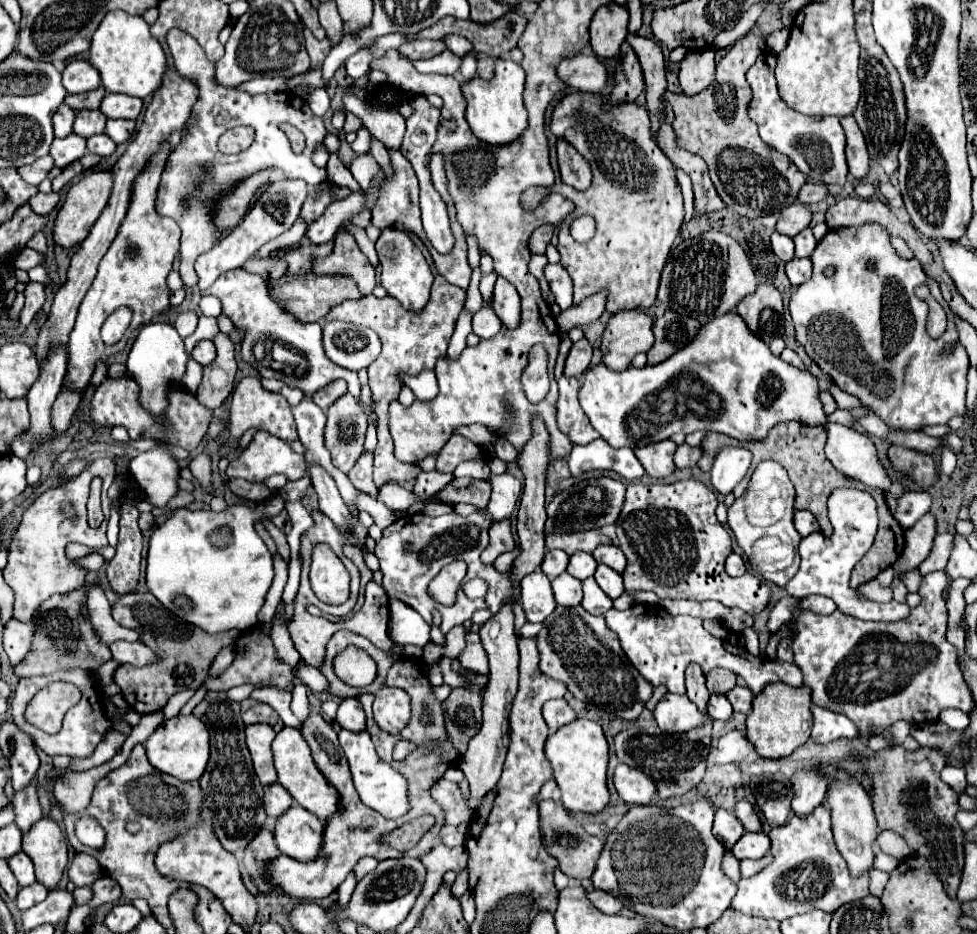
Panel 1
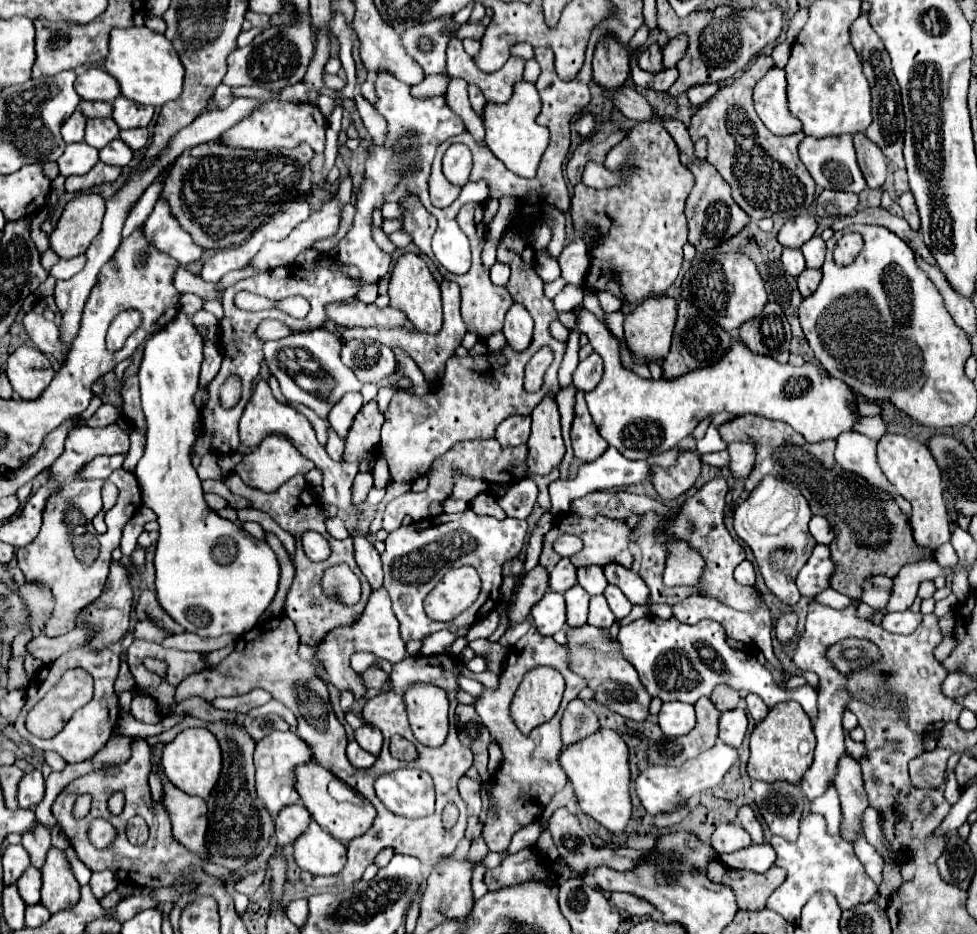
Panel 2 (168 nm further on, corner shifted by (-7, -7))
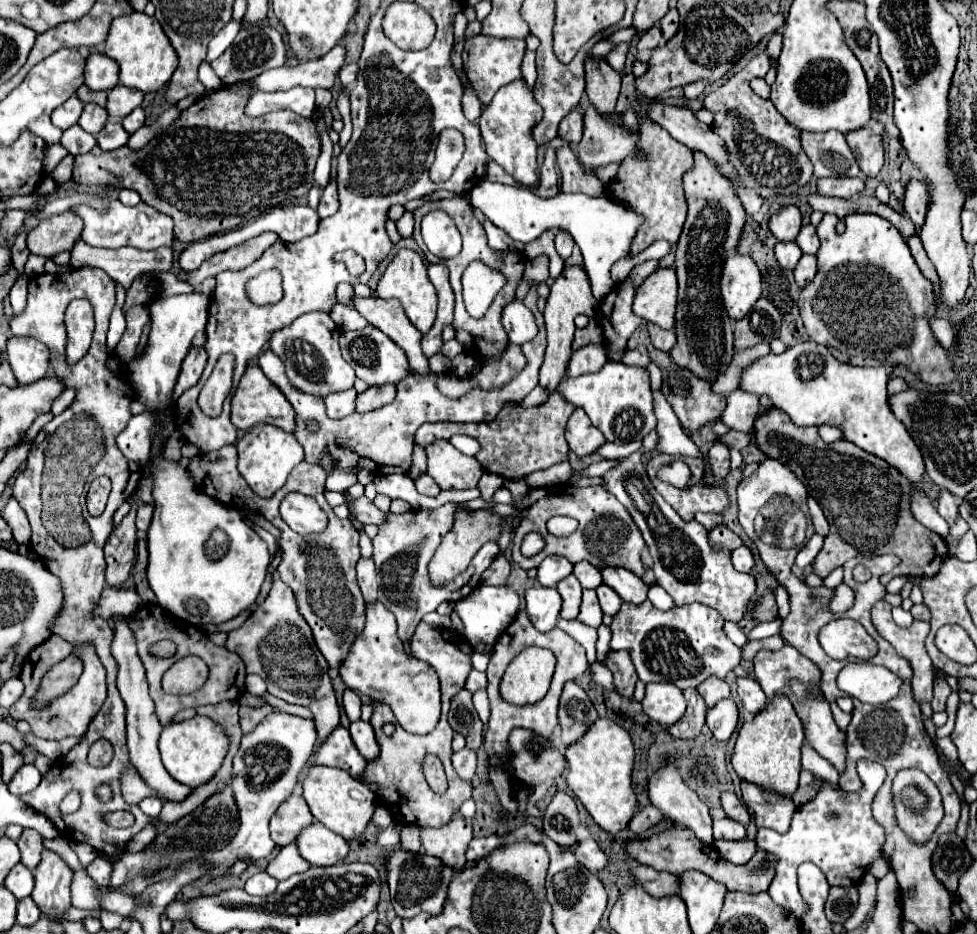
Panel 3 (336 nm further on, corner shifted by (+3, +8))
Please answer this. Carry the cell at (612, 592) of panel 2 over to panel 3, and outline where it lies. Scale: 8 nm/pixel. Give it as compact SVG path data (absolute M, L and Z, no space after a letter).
M600 585L600 587L596 589L596 593L598 593L598 599L600 599L602 611L604 611L606 615L614 617L614 615L620 611L620 605L622 605L618 593L616 593L614 589L610 589L608 585Z

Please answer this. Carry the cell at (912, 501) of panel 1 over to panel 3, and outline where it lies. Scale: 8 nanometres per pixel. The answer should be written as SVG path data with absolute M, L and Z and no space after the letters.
M822 425L822 427L818 427L818 435L820 435L826 443L834 443L834 441L842 439L840 429L836 429L836 427L832 427L832 425Z

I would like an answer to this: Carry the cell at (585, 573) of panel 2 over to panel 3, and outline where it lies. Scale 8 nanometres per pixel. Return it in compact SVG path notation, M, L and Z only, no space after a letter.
M580 561L574 565L574 575L584 589L598 589L602 585L602 575L588 561Z

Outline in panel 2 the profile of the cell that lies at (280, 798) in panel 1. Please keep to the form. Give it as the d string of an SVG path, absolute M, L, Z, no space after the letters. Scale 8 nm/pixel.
M290 804L276 816L276 842L278 846L292 844L308 826L310 812L302 804Z

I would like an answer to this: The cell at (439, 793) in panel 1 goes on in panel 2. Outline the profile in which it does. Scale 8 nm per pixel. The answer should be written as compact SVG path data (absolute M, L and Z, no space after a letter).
M464 776L458 782L458 792L460 792L462 800L468 804L468 810L472 812L472 816L480 816L480 806L482 806L480 790L482 790L480 778L478 780L470 780L468 776Z

